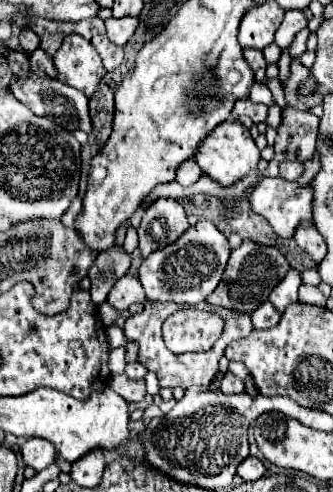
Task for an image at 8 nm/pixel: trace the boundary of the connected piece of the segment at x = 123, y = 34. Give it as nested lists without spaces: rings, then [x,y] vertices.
[[[122,17],[122,19],[106,19],[106,31],[108,31],[108,39],[120,47],[124,47],[130,37],[136,33],[138,29],[138,19],[136,17]]]

